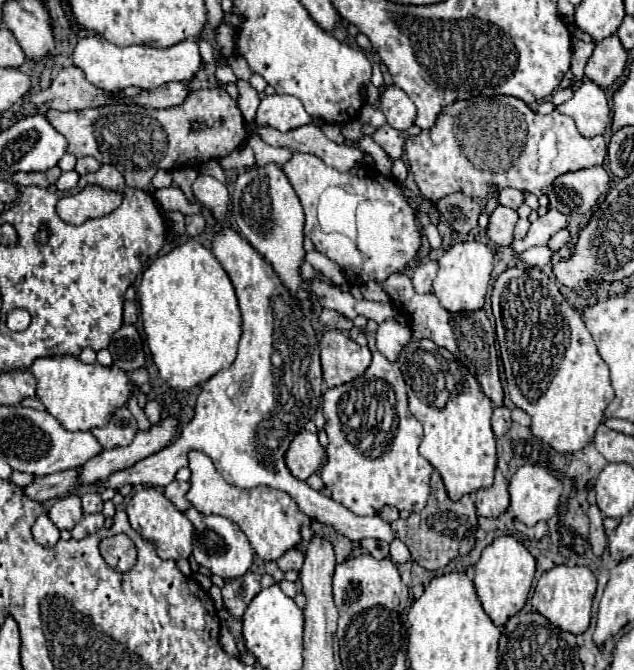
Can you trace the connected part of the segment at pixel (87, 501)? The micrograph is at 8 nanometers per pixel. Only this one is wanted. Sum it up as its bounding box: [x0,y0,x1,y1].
[80,491,104,515]

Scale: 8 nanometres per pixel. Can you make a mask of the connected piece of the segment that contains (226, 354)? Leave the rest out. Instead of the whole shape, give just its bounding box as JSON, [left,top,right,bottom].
[138,241,242,391]

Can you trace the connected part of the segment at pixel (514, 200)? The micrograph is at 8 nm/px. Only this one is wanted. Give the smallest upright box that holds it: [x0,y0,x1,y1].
[498,188,524,209]

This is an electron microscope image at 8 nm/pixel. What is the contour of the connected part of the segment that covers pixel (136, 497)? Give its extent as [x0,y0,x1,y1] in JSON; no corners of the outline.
[126,487,192,561]

